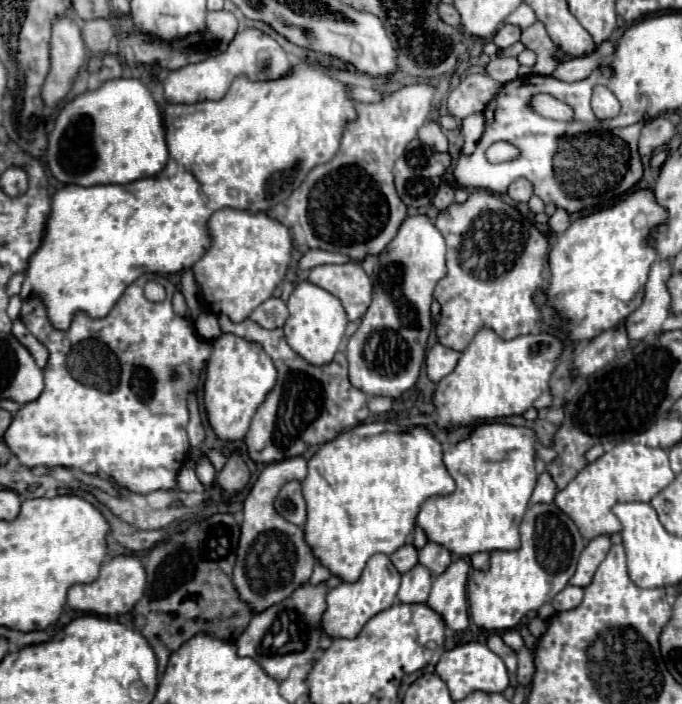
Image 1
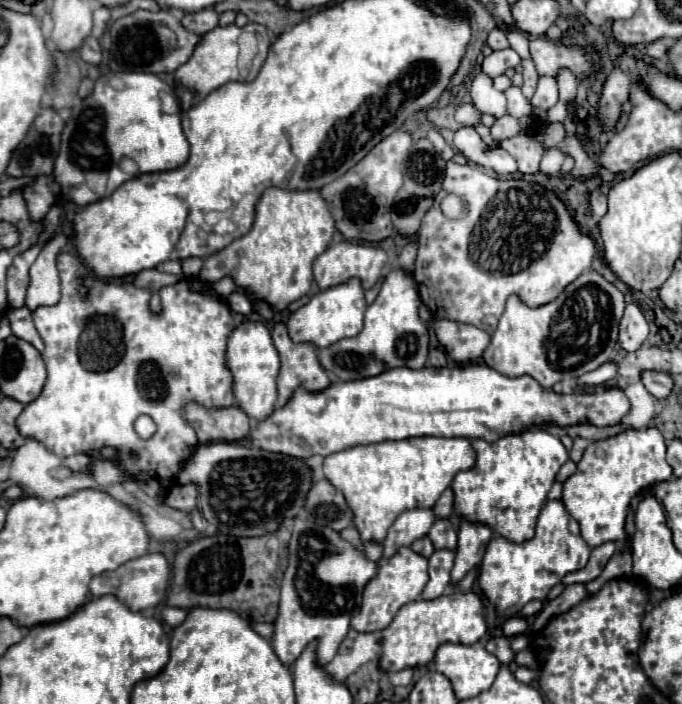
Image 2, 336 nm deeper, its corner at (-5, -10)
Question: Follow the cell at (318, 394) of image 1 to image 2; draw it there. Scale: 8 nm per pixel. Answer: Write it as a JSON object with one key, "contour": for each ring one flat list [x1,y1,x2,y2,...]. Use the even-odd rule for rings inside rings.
{"contour":[[275,323,271,335,281,357,277,407,283,407,299,385,305,385,309,391,321,391,331,383,325,369,319,365,311,343,293,343,287,335,285,323]]}

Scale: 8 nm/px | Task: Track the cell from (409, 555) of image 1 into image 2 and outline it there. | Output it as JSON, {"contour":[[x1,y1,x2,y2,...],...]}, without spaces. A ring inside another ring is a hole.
{"contour":[[425,535,425,537,421,537,421,539,417,539,413,545,411,545,411,549,415,551,415,553,419,553,419,555,423,555,423,557,429,557,435,549,433,549,433,543,431,543,431,539]]}

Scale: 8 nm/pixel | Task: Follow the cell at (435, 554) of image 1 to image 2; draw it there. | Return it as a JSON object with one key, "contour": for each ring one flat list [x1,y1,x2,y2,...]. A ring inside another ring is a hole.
{"contour":[[435,519,429,539,433,541,435,549,455,549,457,547,457,531,449,519]]}

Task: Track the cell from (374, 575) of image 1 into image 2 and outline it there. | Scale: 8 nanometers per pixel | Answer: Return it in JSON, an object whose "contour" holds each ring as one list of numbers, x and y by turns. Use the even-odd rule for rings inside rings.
{"contour":[[401,547,393,557,389,557,381,567,377,577,373,577,363,593,363,607,361,613,357,617,351,619,351,627,357,631,381,631,385,629,393,617,397,615,397,611,419,599,419,595,423,593,423,587,427,585,427,559,415,551,411,551,409,547]]}

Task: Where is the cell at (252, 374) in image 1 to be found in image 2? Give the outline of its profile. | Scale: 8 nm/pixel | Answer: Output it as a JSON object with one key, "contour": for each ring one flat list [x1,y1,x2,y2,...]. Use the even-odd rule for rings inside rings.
{"contour":[[261,321,241,323,229,337,227,363,235,379,235,399,237,405,253,419,261,421,271,415,277,401,277,375,279,375,279,355,271,339,271,331]]}

